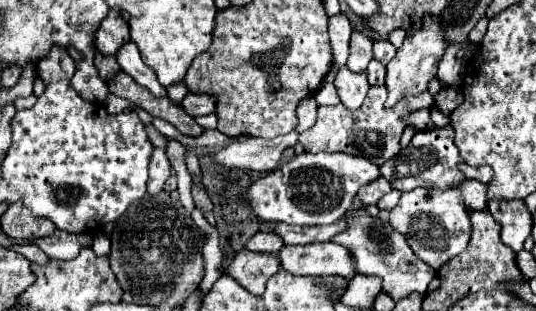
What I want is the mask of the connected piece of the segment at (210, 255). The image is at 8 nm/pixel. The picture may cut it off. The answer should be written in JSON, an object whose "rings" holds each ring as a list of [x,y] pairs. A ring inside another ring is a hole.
{"rings":[[[194,209],[192,219],[194,219],[194,223],[200,225],[200,227],[206,231],[206,235],[208,235],[208,241],[206,241],[206,245],[204,245],[204,251],[202,251],[202,259],[204,259],[204,279],[202,279],[202,283],[200,283],[200,289],[206,289],[206,291],[208,291],[208,289],[212,287],[212,283],[222,275],[222,273],[220,273],[222,251],[220,251],[220,247],[218,247],[218,233],[216,233],[216,229],[204,219],[204,215],[202,215],[198,209]]]}

